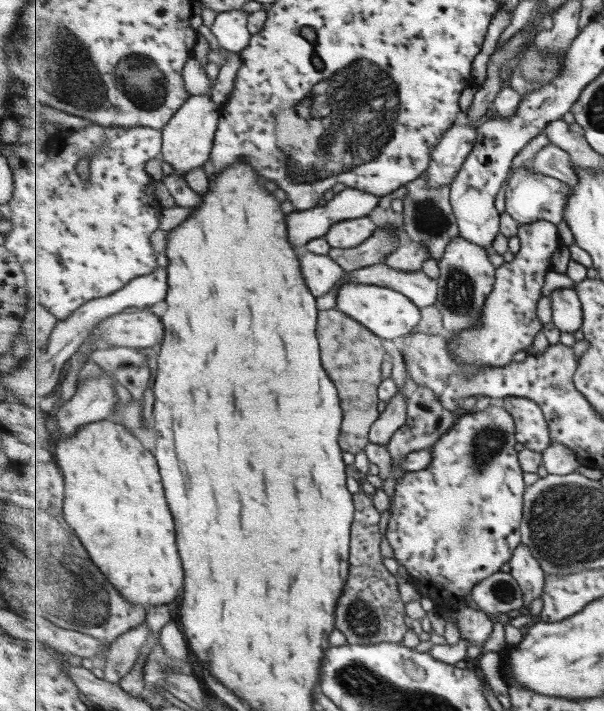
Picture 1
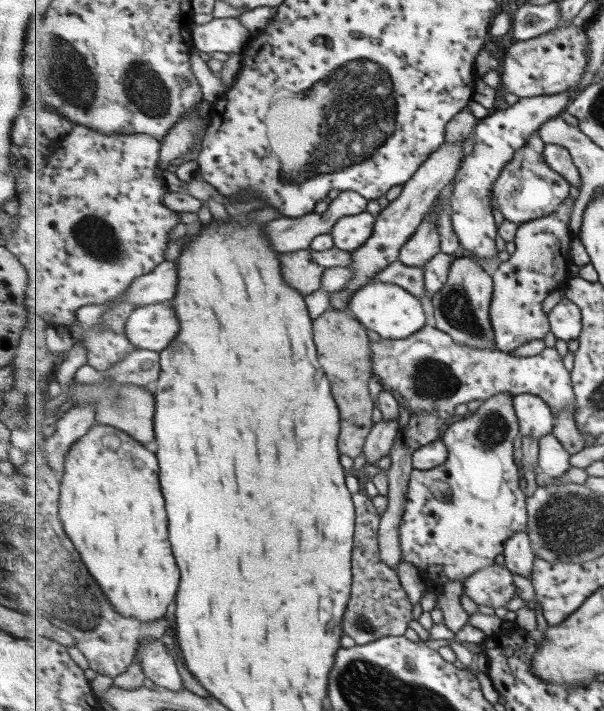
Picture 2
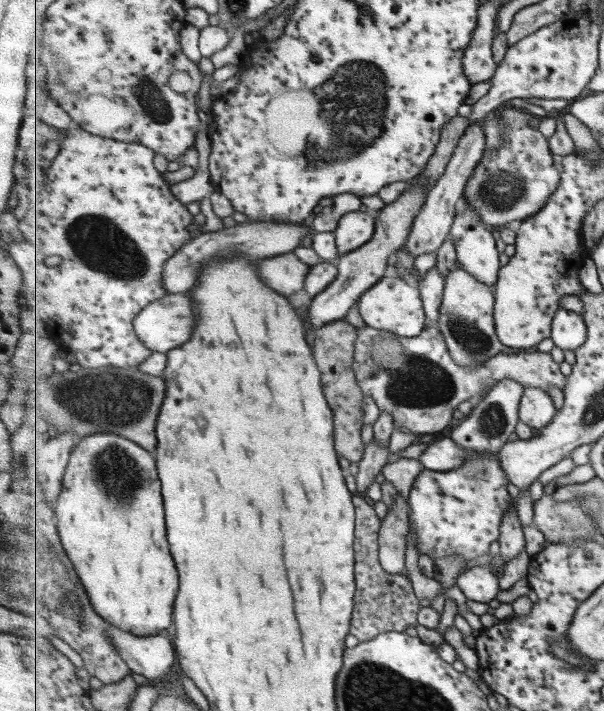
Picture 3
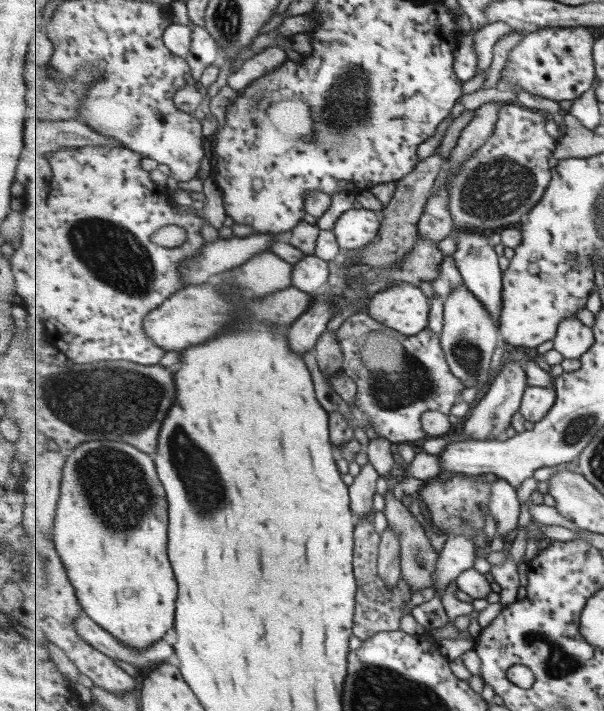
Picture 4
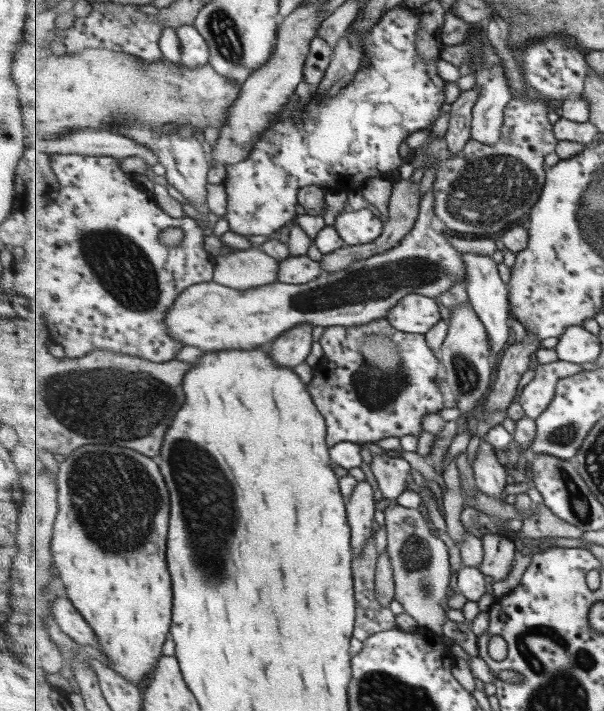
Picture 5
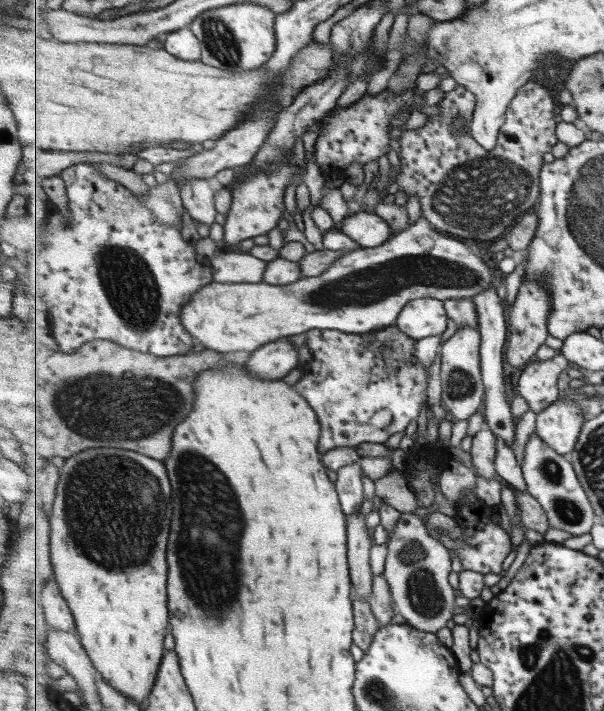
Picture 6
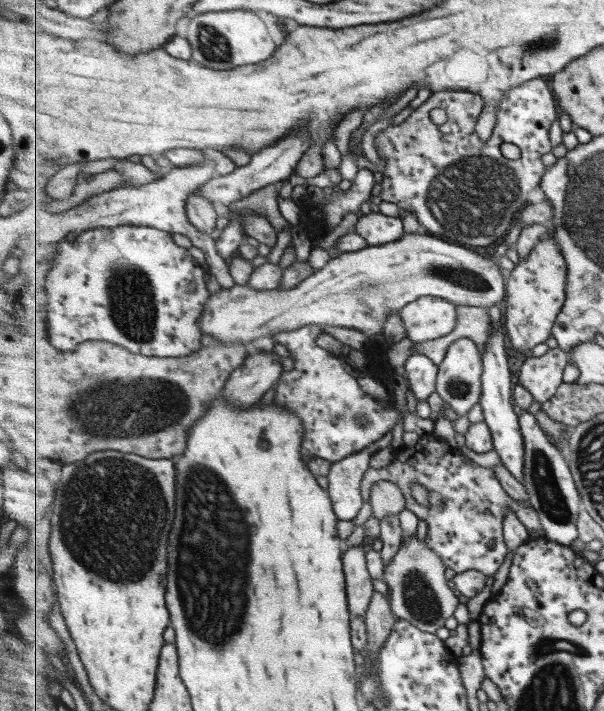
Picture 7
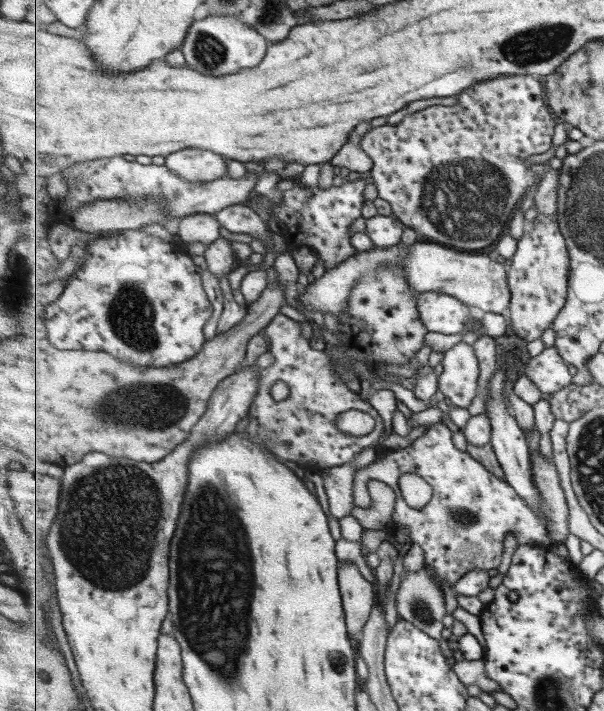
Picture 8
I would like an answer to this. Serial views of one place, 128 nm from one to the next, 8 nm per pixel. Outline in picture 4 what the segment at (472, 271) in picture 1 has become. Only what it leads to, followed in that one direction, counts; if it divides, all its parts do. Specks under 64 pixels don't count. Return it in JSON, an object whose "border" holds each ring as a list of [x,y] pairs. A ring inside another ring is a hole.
{"border":[[[467,284],[453,290],[444,300],[444,330],[440,335],[440,344],[456,378],[464,383],[464,388],[483,388],[489,382],[489,372],[499,342],[499,330],[494,319],[489,315],[485,304]]]}

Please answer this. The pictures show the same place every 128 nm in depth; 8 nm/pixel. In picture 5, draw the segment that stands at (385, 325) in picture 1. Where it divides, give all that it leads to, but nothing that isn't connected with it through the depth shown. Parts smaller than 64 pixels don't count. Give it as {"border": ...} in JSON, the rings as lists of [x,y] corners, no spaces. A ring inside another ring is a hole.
{"border":[[[409,294],[389,310],[388,322],[401,332],[428,334],[441,322],[441,308],[434,298]]]}

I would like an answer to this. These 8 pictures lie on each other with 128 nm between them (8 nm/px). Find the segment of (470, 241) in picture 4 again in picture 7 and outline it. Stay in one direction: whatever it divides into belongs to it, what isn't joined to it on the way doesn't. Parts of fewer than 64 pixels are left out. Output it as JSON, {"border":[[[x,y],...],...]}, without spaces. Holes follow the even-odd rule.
{"border":[[[495,325],[496,332],[488,341],[488,348],[483,353],[484,373],[482,374],[481,406],[483,407],[485,422],[490,426],[494,440],[494,450],[500,457],[507,470],[523,483],[525,476],[526,446],[521,430],[520,416],[513,406],[513,376],[509,370],[508,355],[506,354],[505,331],[502,325]]]}

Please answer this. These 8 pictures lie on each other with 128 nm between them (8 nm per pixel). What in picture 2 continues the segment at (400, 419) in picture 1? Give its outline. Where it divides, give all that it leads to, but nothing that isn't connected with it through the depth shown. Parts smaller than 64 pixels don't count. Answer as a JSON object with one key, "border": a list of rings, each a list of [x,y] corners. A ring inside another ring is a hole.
{"border":[[[398,418],[391,420],[391,422],[385,422],[385,420],[381,419],[380,422],[374,424],[367,437],[364,449],[364,454],[367,458],[364,468],[366,471],[365,476],[375,472],[373,464],[377,464],[381,458],[391,454],[399,430]]]}

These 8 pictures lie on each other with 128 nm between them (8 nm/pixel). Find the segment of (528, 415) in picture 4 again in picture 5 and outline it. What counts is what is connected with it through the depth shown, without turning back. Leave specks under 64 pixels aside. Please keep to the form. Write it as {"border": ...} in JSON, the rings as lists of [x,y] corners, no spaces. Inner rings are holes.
{"border":[[[563,361],[538,364],[533,378],[522,388],[519,398],[528,417],[538,419],[556,398],[556,387],[561,378],[581,374],[585,368],[579,364]]]}

